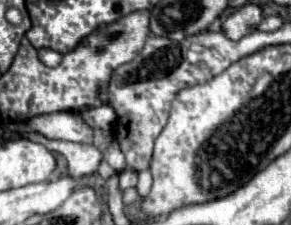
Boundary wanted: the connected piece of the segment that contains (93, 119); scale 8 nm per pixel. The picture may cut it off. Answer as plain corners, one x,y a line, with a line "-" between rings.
108,105
96,107
94,111
74,111
76,115
82,115
82,119
86,119
86,123
90,123
90,127
100,127
106,131
112,131
114,121
116,121
116,111

